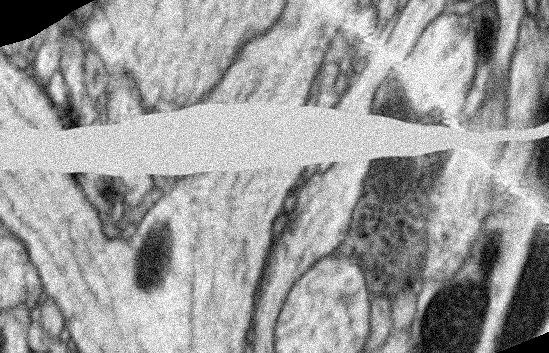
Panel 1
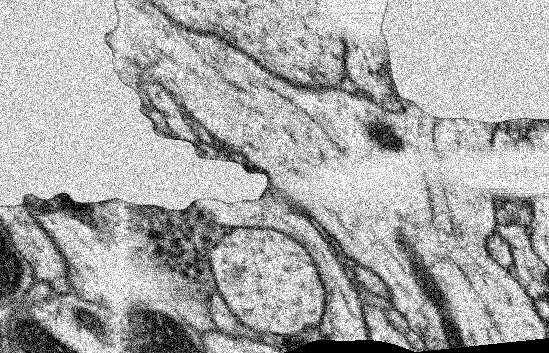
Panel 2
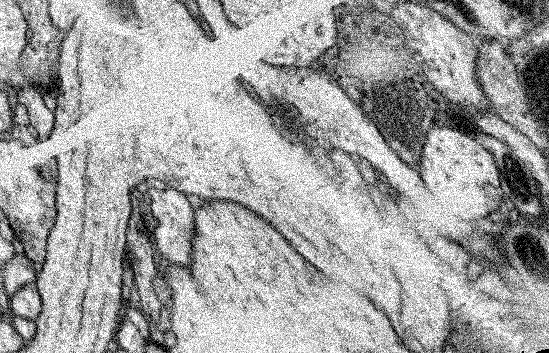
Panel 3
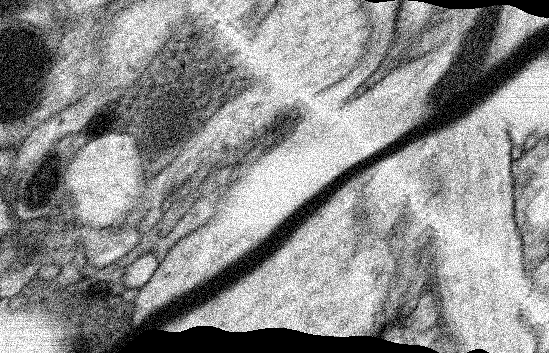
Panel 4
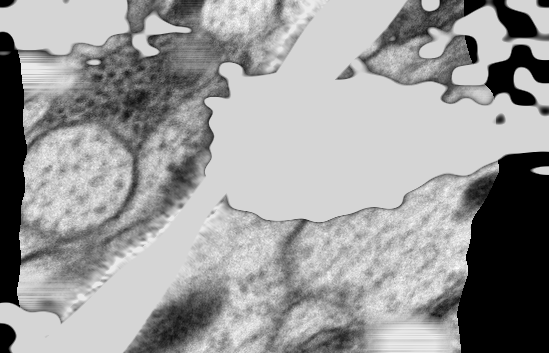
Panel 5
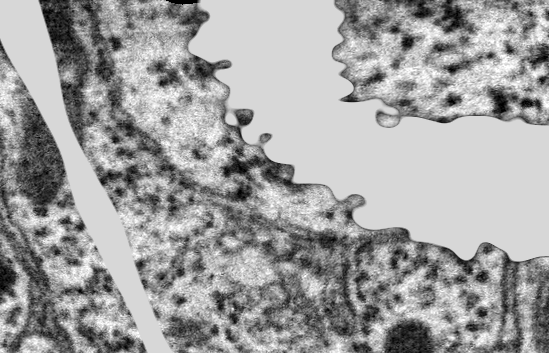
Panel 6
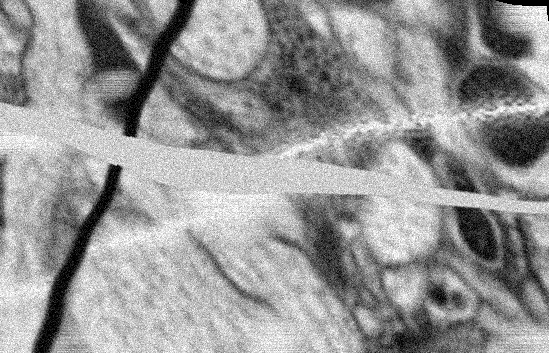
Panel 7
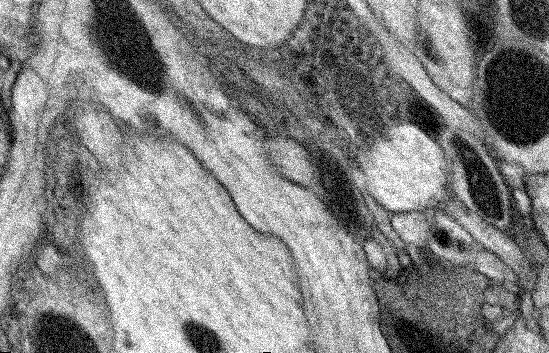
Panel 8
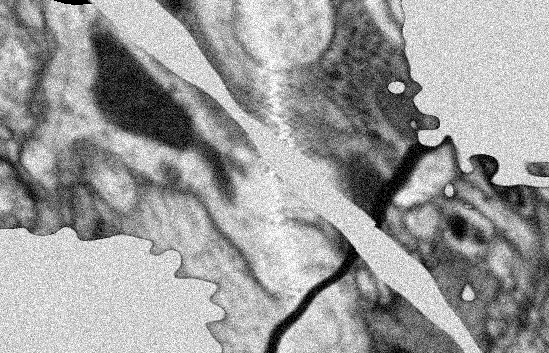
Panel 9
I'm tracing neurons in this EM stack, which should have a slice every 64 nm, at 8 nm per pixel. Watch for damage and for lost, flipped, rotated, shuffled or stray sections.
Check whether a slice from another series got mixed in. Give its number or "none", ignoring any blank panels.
6

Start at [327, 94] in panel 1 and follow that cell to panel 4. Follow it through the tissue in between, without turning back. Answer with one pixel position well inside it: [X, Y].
[215, 190]

